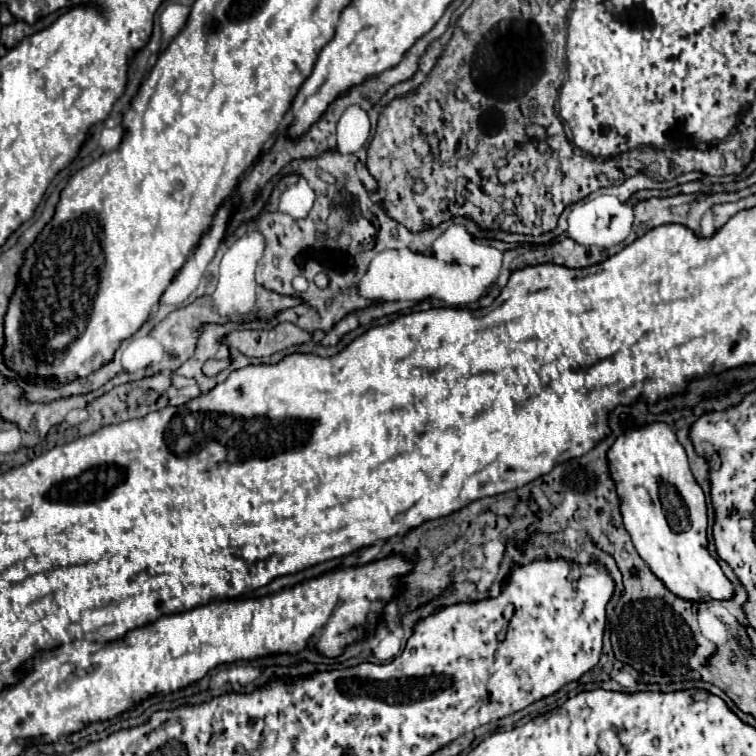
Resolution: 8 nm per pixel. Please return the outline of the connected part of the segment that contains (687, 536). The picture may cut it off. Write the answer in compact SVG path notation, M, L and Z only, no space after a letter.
M645 423L641 427L627 427L611 445L611 449L607 451L607 459L609 459L609 471L611 471L611 479L615 481L615 489L617 489L617 497L619 497L619 507L621 507L621 517L623 517L623 525L627 529L627 533L631 535L631 541L637 549L637 553L649 563L651 571L667 585L669 591L673 591L675 595L689 599L689 601L707 601L707 599L731 599L733 597L733 585L731 581L725 577L725 573L721 571L719 563L709 555L707 551L707 505L705 505L705 495L701 491L701 487L697 485L691 469L689 469L689 461L687 461L687 453L681 447L681 443L677 441L673 429L667 423Z

